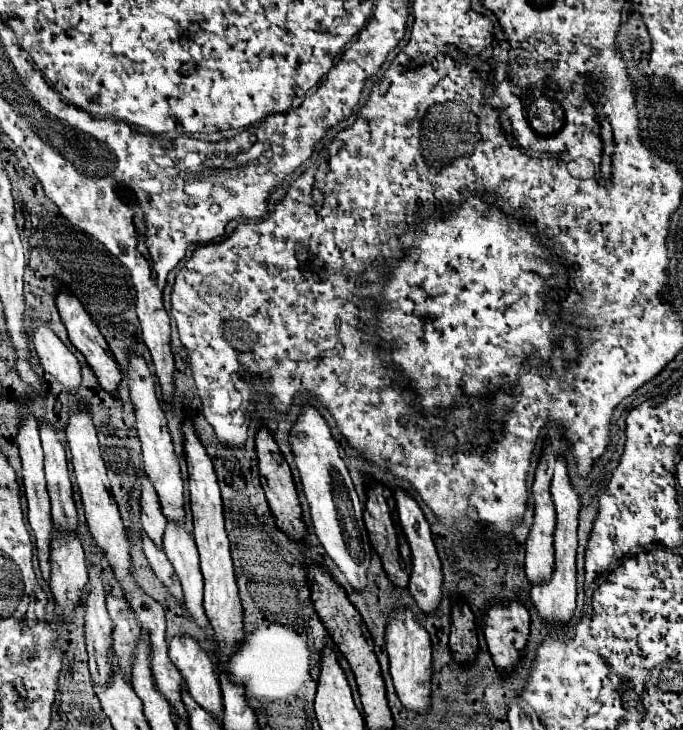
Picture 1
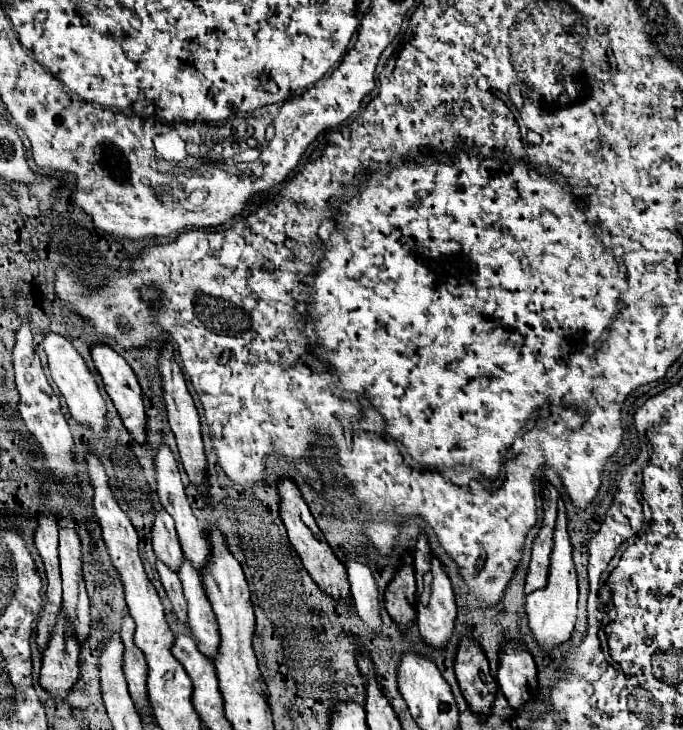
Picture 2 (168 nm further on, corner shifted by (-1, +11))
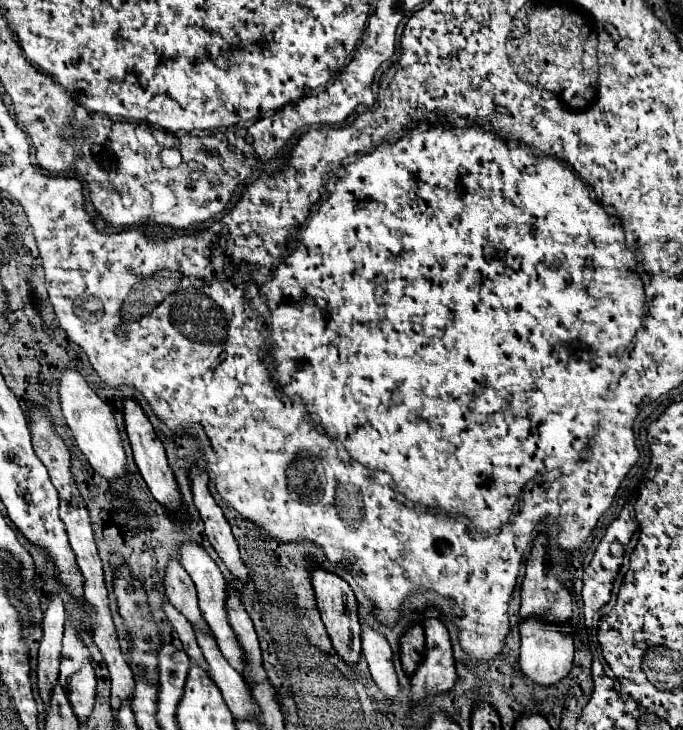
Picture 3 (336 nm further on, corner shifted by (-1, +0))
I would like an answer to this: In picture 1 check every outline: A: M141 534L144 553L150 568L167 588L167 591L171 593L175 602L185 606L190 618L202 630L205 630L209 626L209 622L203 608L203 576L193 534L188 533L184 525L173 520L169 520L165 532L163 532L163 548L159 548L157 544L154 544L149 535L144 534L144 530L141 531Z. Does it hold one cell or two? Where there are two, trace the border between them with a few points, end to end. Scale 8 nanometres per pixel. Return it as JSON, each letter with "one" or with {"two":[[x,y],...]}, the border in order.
{"A":{"two":[[163,548],[181,586],[185,605]]}}

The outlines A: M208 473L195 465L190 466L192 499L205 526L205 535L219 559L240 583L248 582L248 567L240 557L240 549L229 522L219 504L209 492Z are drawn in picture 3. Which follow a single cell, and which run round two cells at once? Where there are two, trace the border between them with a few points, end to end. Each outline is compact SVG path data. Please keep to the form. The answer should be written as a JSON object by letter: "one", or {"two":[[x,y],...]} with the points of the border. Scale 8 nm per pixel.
{"A":"one"}

